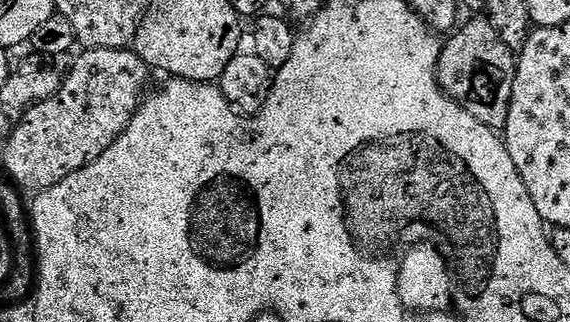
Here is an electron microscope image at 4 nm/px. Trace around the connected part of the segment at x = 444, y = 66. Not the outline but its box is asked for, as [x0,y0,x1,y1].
[437,16,515,101]

